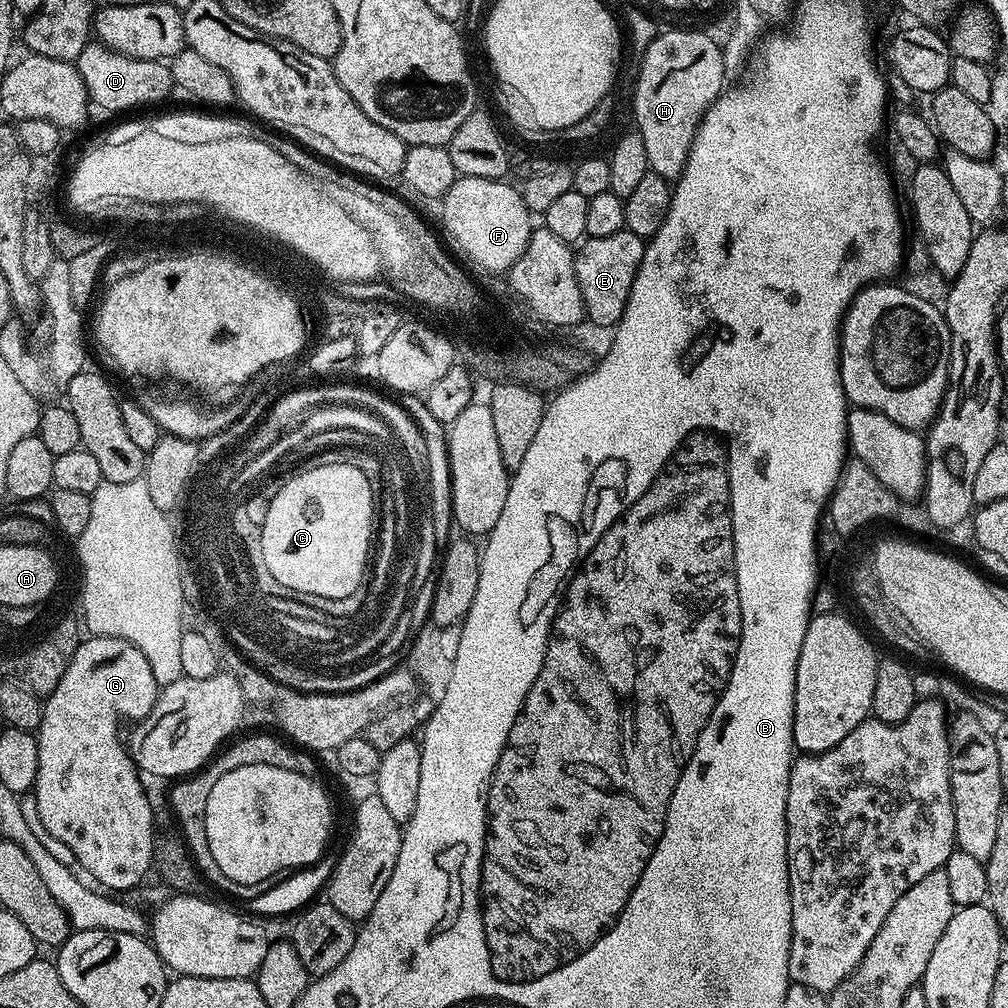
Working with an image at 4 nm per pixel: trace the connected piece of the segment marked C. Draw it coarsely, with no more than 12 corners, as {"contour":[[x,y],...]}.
{"contour":[[305,467],[264,526],[266,570],[346,598],[374,544],[366,476]]}

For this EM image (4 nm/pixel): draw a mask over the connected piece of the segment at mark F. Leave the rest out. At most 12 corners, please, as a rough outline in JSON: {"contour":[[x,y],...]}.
{"contour":[[460,176],[444,228],[478,267],[501,274],[534,231],[521,189]]}

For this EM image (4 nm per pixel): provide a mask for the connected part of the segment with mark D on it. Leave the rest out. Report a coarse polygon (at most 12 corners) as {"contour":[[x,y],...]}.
{"contour":[[90,42],[74,61],[91,103],[112,112],[168,100],[163,59]]}

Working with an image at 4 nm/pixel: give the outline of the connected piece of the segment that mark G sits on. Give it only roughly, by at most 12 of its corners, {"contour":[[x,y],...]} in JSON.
{"contour":[[89,635],[42,704],[38,818],[105,889],[153,867],[120,716],[154,670]]}

